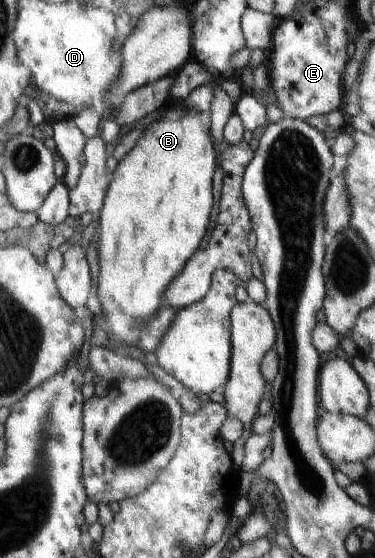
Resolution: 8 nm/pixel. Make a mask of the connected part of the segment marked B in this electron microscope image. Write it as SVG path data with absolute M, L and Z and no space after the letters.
M178 106L169 108L165 111L165 115L161 117L156 122L149 124L146 130L143 132L141 137L135 143L135 146L128 151L123 159L117 164L117 169L112 173L111 181L109 182L109 187L105 192L105 199L103 205L101 206L99 213L99 231L100 233L100 247L99 247L99 279L97 283L97 299L100 301L100 307L103 309L103 316L99 314L103 323L101 327L104 328L105 332L108 334L109 340L115 346L115 349L124 354L121 345L134 345L134 335L136 331L140 328L140 325L151 315L155 315L157 307L161 307L163 303L163 289L175 279L175 275L181 273L185 261L199 249L203 237L205 237L205 232L207 231L207 225L209 225L209 217L211 217L211 209L213 209L213 193L212 181L213 173L215 173L217 155L214 148L214 143L212 138L209 136L210 129L205 127L203 119L201 119L201 114L194 109L188 108L187 106Z

